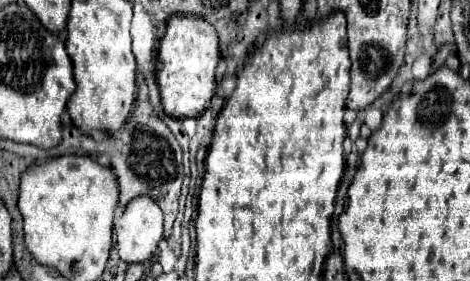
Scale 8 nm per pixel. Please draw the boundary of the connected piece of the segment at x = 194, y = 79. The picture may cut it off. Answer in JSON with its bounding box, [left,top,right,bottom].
[157,16,219,118]

